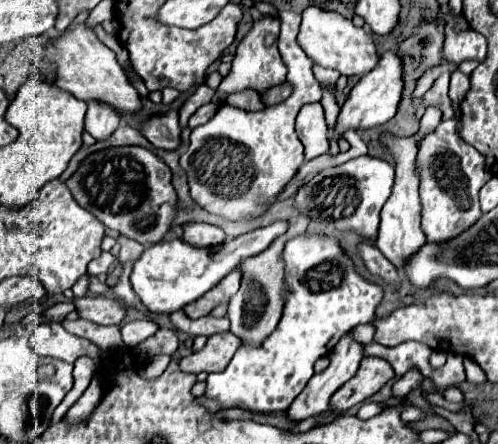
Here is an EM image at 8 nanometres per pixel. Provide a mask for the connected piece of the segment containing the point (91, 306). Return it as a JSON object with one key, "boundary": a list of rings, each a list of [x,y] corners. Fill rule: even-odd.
{"boundary":[[[89,273],[81,275],[77,279],[77,283],[71,287],[75,293],[75,307],[81,315],[81,319],[89,319],[97,325],[117,325],[123,315],[125,309],[117,299],[107,299],[107,297],[89,297]]]}

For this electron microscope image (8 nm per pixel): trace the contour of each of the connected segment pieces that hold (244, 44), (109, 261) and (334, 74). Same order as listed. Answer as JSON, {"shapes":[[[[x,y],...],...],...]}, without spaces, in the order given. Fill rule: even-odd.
{"shapes":[[[[263,15],[259,21],[253,23],[249,33],[237,45],[237,53],[235,53],[235,59],[233,59],[233,65],[231,65],[231,73],[221,81],[221,85],[217,87],[219,91],[237,93],[237,91],[243,91],[243,89],[255,89],[255,91],[261,93],[261,91],[285,81],[287,67],[285,67],[285,63],[279,55],[279,49],[277,49],[279,25],[281,25],[279,17],[271,17],[271,15]]],[[[105,251],[105,253],[101,253],[97,259],[93,259],[93,263],[89,263],[89,273],[91,275],[99,275],[99,273],[107,273],[109,271],[109,267],[113,265],[117,261],[117,257],[113,257],[109,251]]],[[[317,64],[313,67],[313,73],[320,84],[336,84],[340,77],[340,73],[338,71],[320,67]]]]}

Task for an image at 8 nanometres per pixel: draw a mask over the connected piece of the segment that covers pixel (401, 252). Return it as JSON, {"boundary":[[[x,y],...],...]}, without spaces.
{"boundary":[[[429,107],[420,121],[419,131],[409,137],[399,137],[393,133],[381,133],[379,141],[383,147],[389,149],[389,153],[395,159],[395,187],[381,211],[381,225],[377,235],[377,247],[379,251],[397,267],[401,269],[405,265],[405,259],[415,253],[423,241],[425,233],[421,229],[421,197],[419,197],[419,177],[415,173],[415,155],[417,155],[417,141],[425,135],[429,135],[437,125],[441,123],[441,111],[437,107]]]}

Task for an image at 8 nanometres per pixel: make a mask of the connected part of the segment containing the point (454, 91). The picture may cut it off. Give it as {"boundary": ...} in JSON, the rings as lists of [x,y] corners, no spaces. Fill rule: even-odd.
{"boundary":[[[453,73],[451,75],[451,89],[449,89],[449,97],[453,99],[453,105],[455,105],[455,117],[459,119],[459,101],[461,97],[465,97],[469,89],[469,77],[463,75],[463,73]]]}

